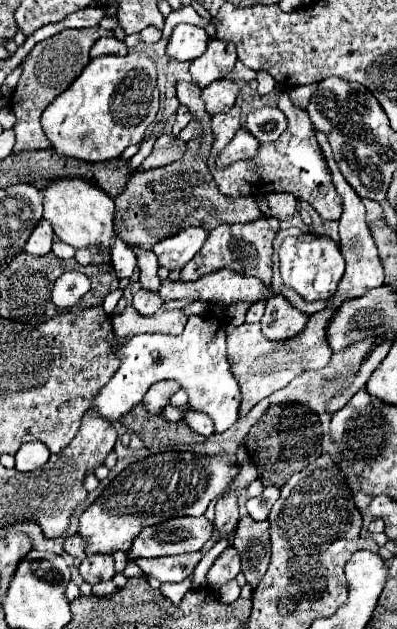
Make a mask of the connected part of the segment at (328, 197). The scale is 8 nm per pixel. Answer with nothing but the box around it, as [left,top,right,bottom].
[207,91,341,221]

